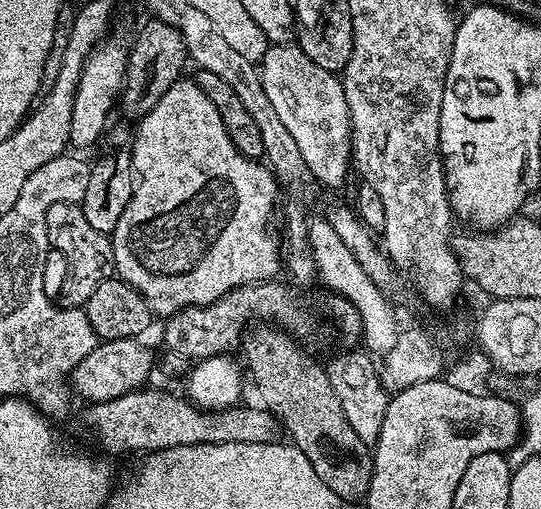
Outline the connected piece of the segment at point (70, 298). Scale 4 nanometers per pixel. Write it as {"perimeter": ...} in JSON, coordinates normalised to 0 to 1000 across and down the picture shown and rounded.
{"perimeter":[[[105,399],[89,411],[85,448],[92,452],[92,483],[115,499],[122,515],[122,550],[115,556],[116,605],[157,605],[163,583],[177,576],[177,560],[213,538],[209,481],[205,464],[192,454],[170,450],[163,426],[155,426],[150,405],[142,399]]]}

